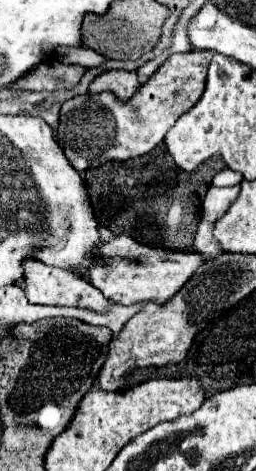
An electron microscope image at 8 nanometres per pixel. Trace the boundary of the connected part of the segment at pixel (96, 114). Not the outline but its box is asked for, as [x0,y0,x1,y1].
[56,51,214,173]

